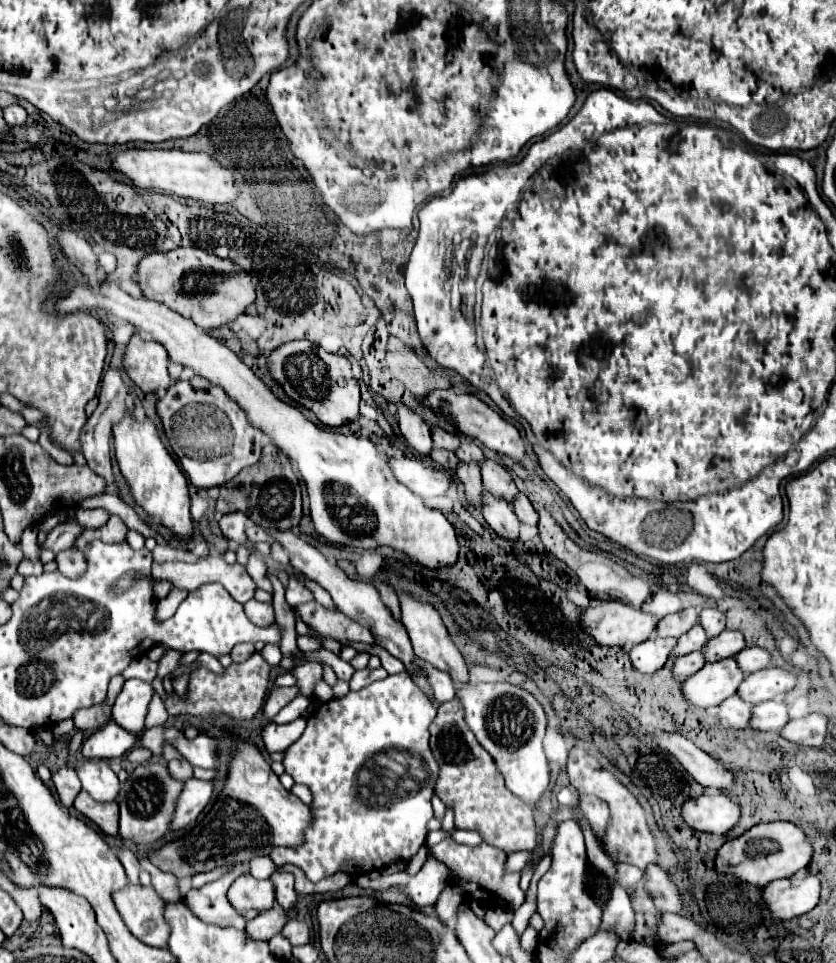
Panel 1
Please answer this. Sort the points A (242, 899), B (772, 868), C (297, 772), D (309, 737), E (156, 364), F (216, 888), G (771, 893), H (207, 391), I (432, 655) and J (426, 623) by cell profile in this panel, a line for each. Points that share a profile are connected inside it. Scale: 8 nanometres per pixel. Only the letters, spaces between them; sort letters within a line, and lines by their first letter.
A
B
C D
E
F
G
H
I J

